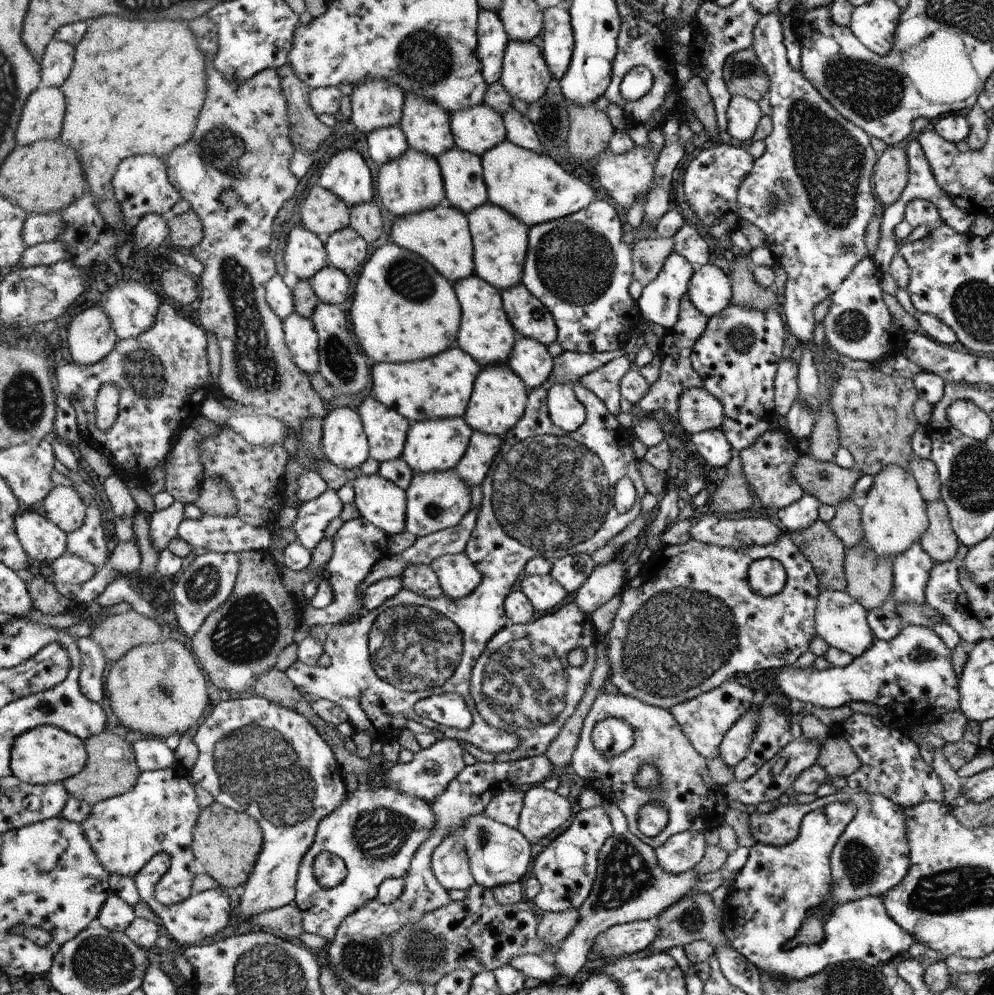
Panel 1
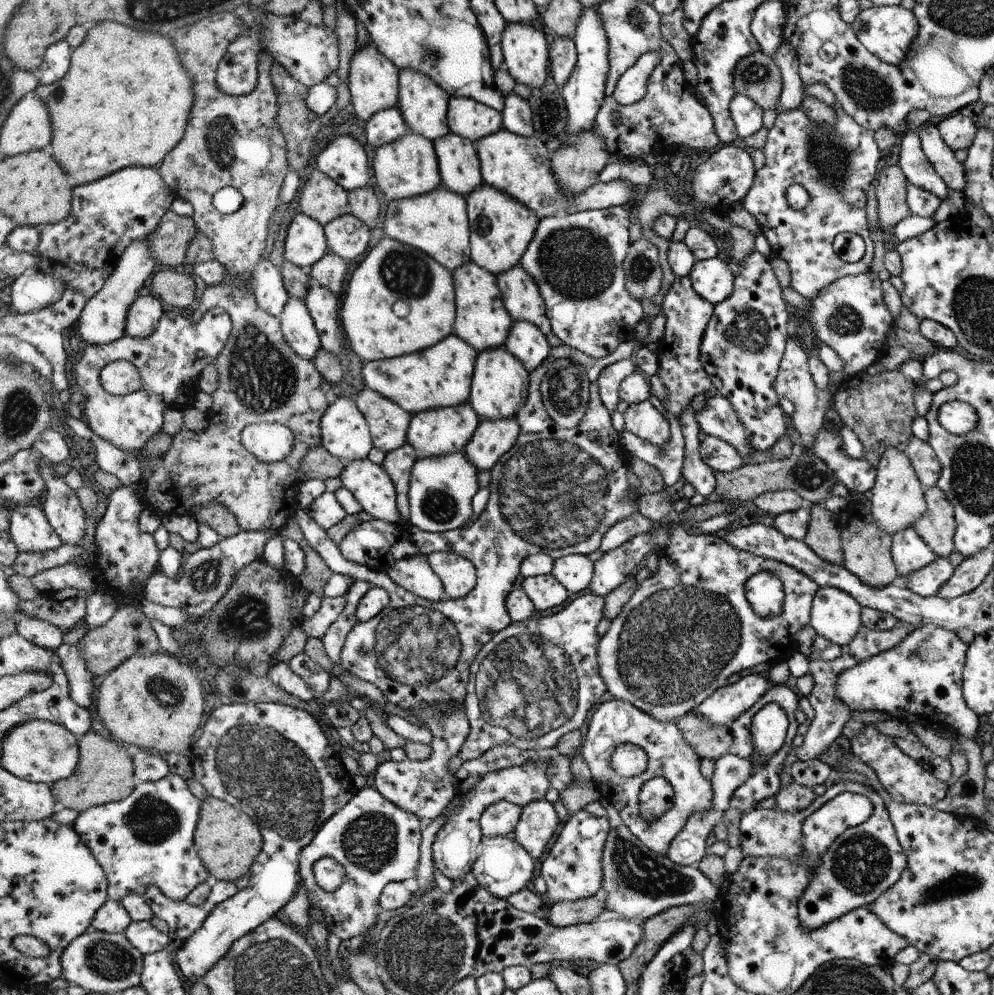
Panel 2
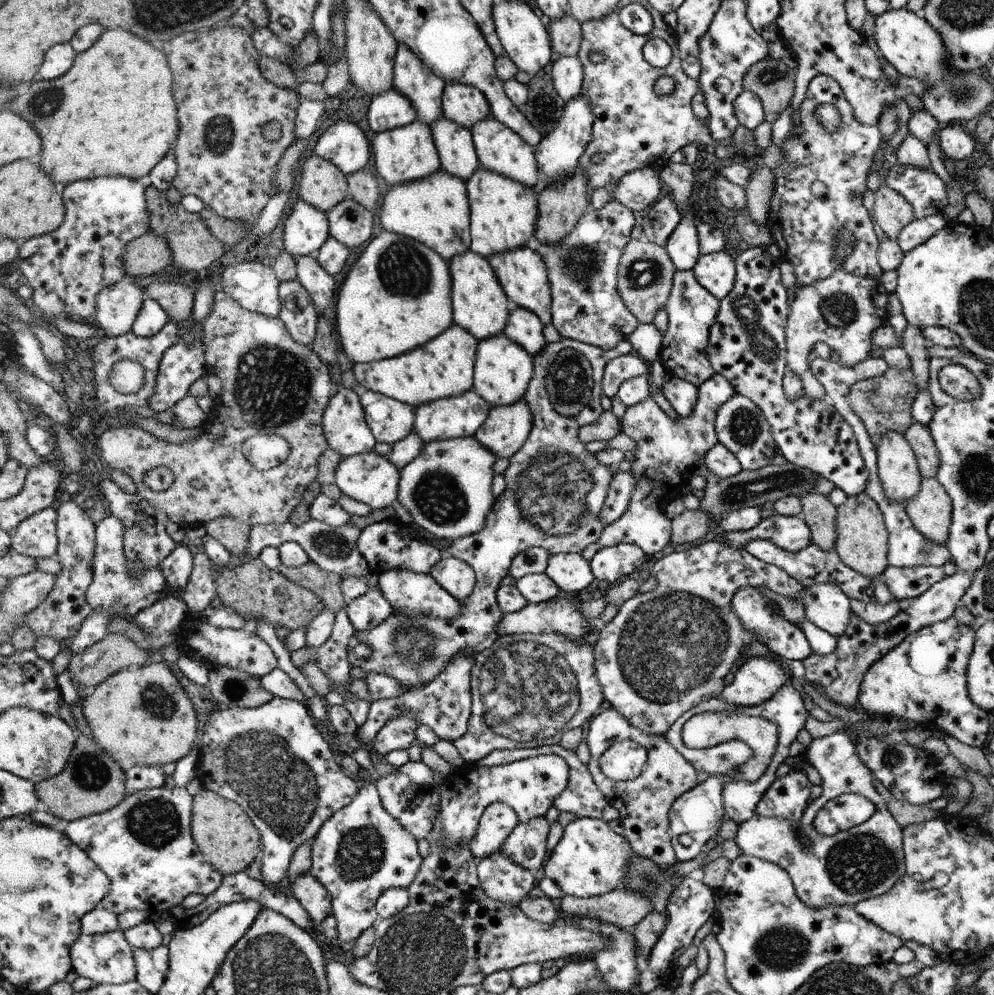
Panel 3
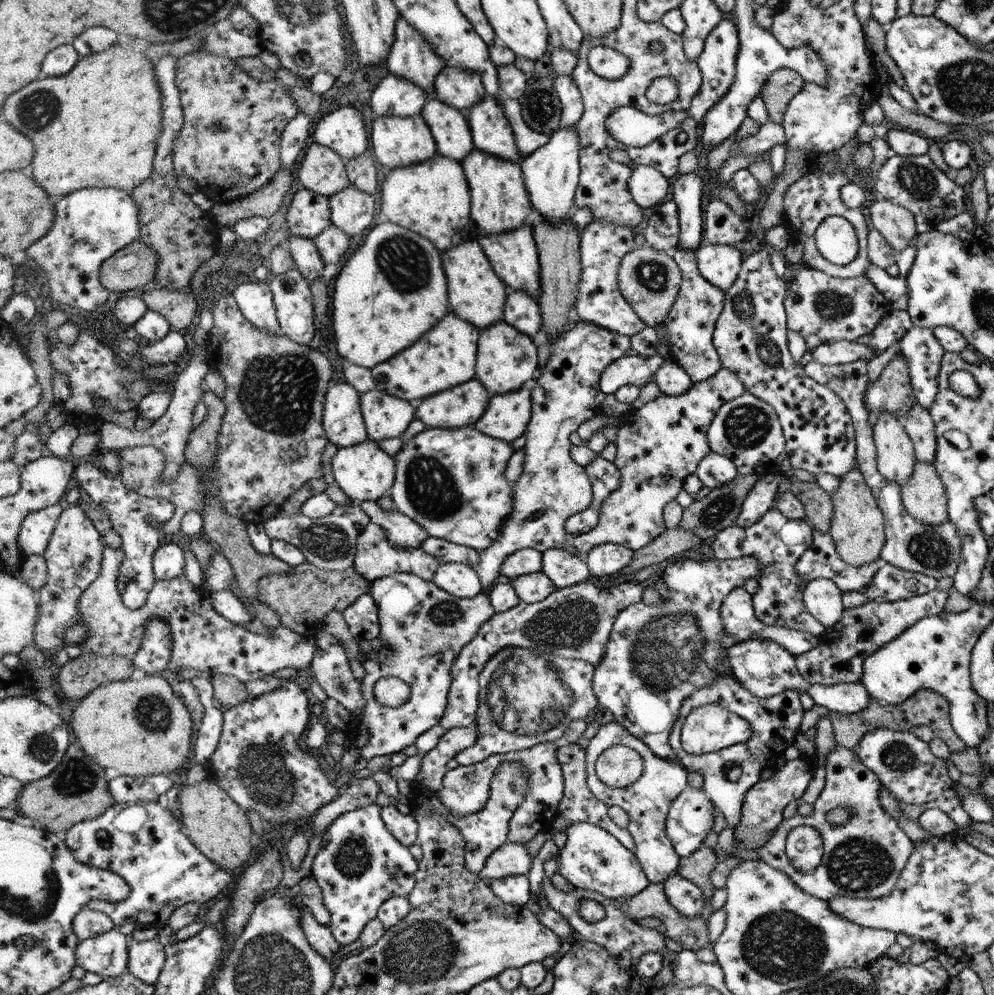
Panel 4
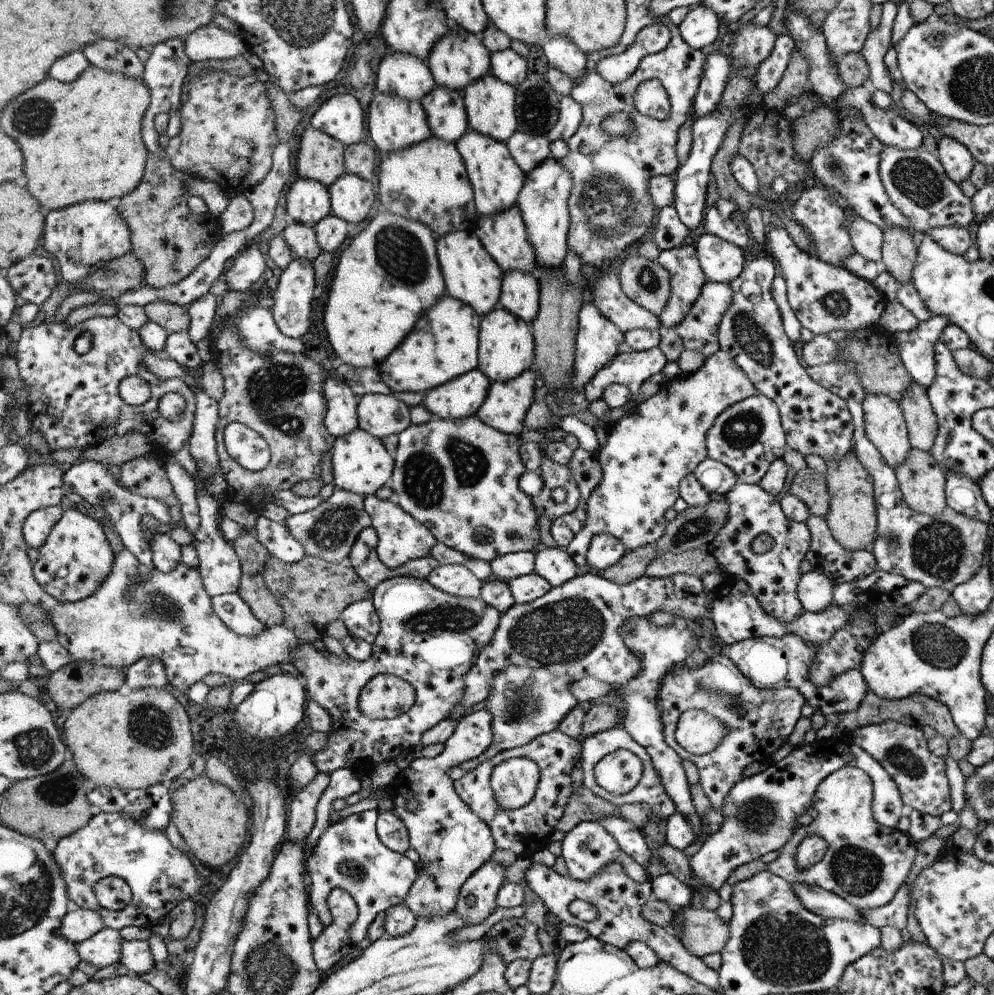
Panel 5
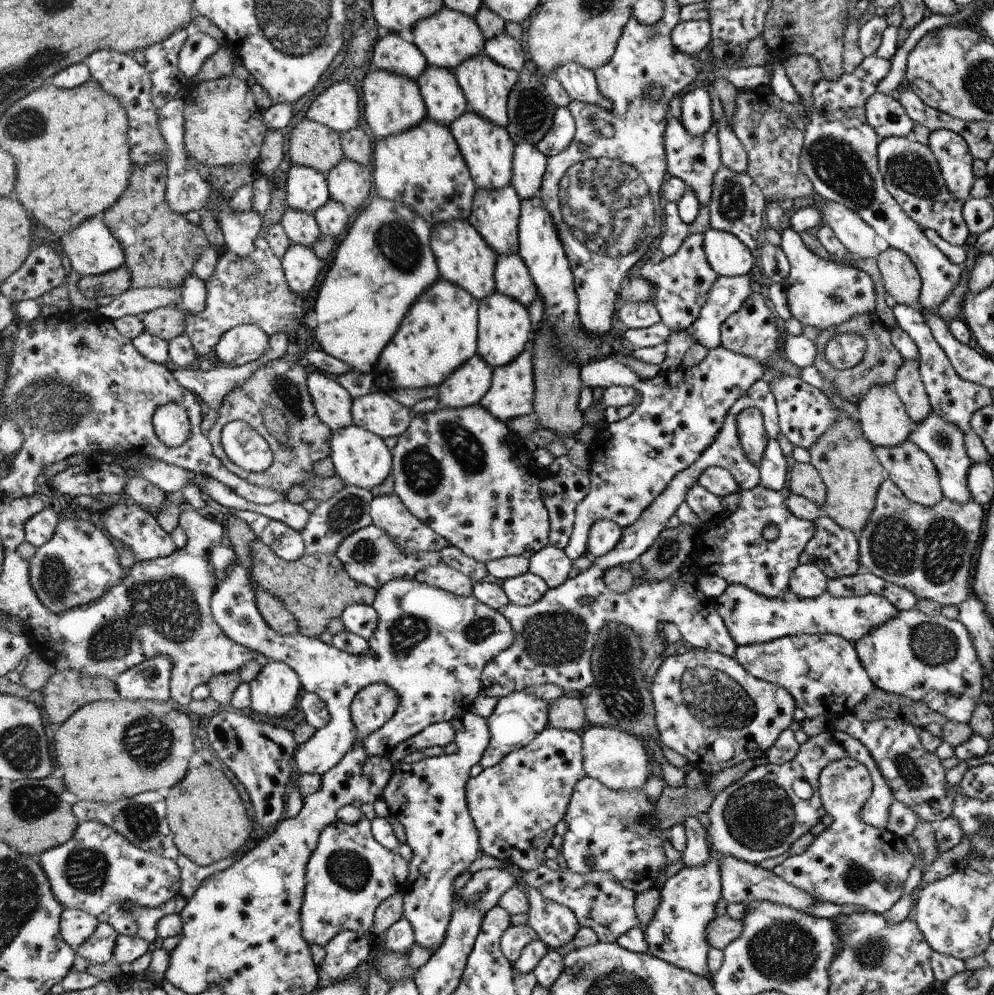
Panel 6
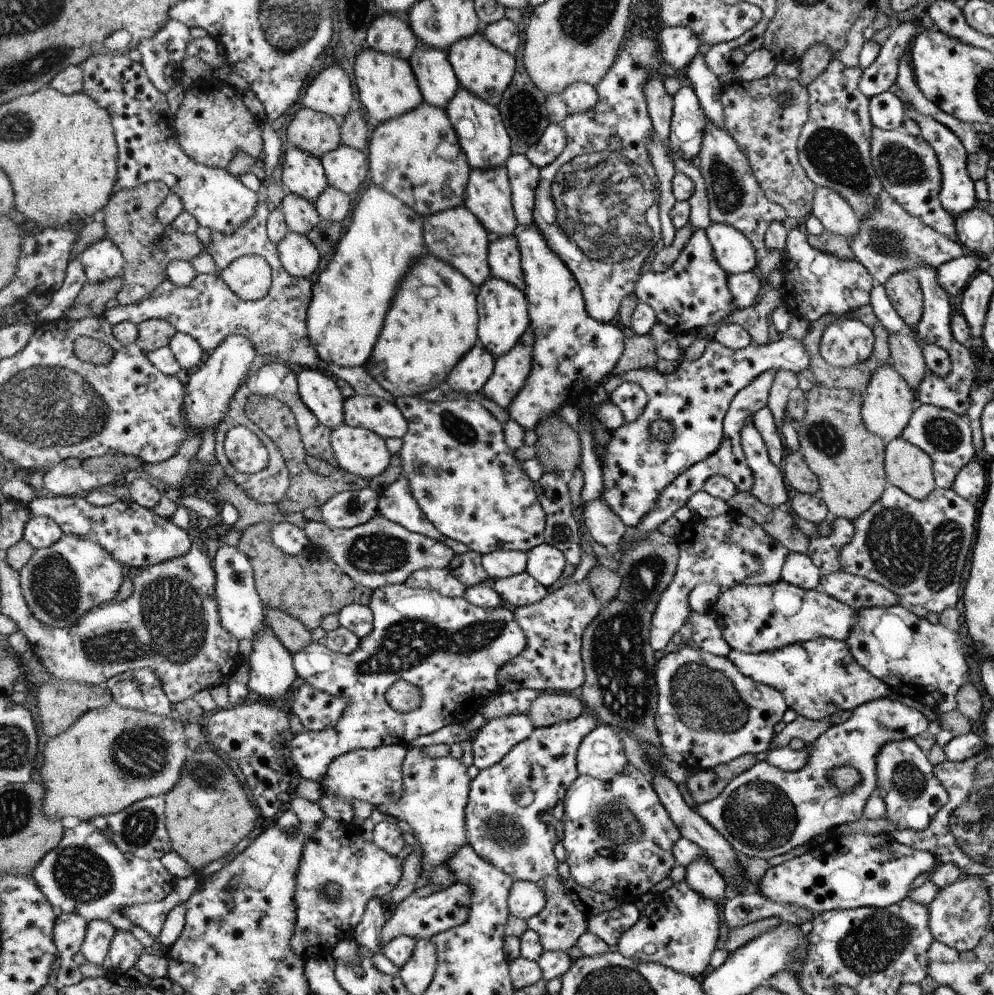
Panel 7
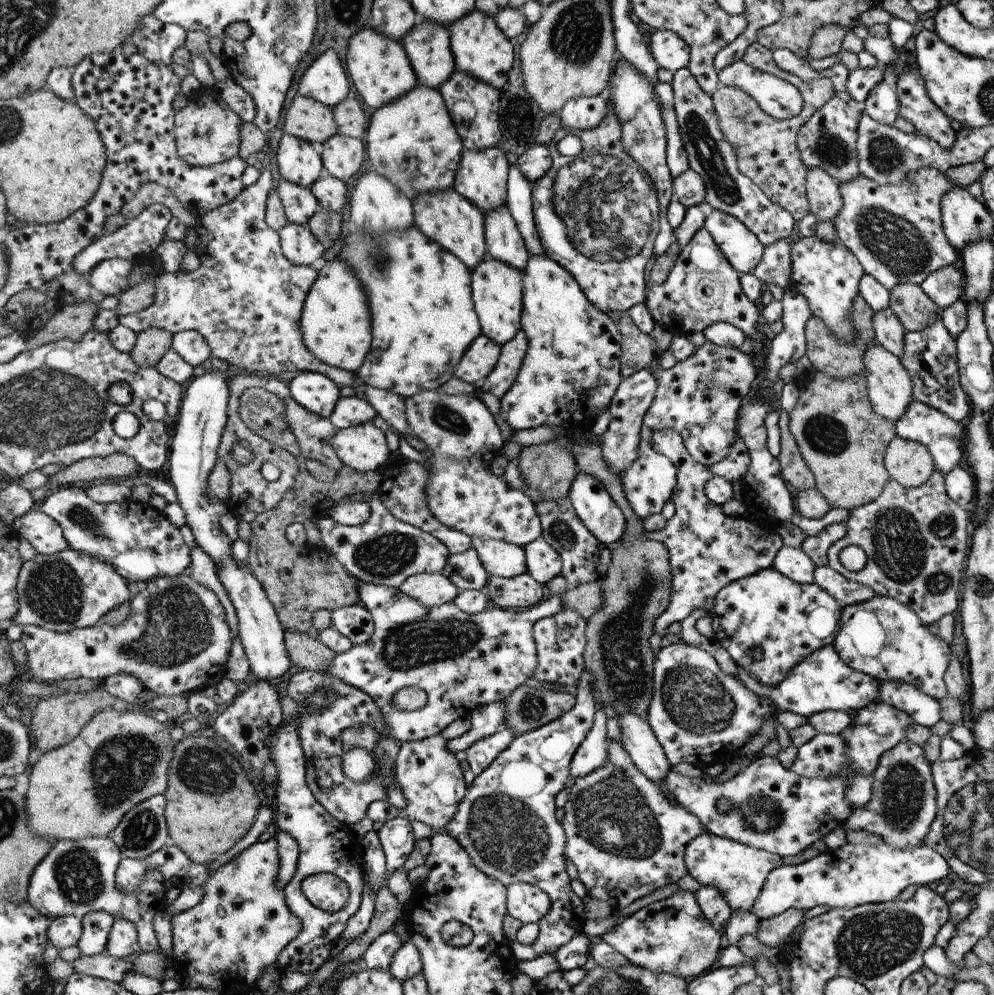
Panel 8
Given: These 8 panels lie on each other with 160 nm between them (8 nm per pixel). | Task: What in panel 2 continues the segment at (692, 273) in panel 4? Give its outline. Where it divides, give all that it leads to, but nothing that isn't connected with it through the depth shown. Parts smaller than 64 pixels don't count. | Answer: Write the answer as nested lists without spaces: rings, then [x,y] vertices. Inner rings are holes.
[[[685,276],[674,279],[661,306],[665,316],[665,333],[654,345],[658,360],[657,375],[668,388],[668,410],[679,419],[680,412],[691,404],[696,395],[713,390],[713,382],[699,358],[704,330],[712,318],[715,305],[704,300],[695,291],[690,276]]]

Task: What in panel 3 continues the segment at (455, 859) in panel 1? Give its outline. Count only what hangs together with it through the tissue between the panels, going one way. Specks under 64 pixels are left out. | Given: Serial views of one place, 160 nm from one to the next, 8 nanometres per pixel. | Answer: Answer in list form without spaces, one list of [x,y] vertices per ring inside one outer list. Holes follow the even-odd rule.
[[[536,755],[493,767],[466,763],[452,771],[439,788],[439,812],[443,818],[441,843],[468,845],[476,832],[484,809],[496,801],[505,802],[517,814],[519,824],[544,817],[547,810],[563,794],[569,777],[567,762],[558,755]]]

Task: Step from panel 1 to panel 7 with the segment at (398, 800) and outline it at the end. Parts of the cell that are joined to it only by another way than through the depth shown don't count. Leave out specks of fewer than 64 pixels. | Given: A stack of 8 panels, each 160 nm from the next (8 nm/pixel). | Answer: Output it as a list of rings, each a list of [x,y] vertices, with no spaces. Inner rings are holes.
[[[324,817],[319,820],[317,827],[304,841],[302,860],[296,875],[295,905],[298,922],[295,924],[294,938],[291,940],[292,952],[306,962],[309,958],[326,958],[335,946],[344,940],[351,940],[355,934],[355,927],[363,918],[364,906],[371,902],[371,898],[391,893],[398,886],[403,876],[403,860],[392,856],[384,849],[366,842],[360,836],[352,836],[350,832],[340,832],[340,826],[332,818]],[[338,883],[341,894],[332,901],[325,896],[325,884]]]

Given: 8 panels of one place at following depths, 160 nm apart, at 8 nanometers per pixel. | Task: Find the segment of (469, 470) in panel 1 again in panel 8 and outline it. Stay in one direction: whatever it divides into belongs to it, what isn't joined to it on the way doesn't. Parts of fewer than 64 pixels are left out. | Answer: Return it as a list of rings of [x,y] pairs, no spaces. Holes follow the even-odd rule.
[[[520,330],[510,343],[503,344],[498,366],[482,381],[482,386],[479,387],[480,391],[491,392],[499,399],[506,395],[516,380],[527,348],[528,341],[525,332]]]

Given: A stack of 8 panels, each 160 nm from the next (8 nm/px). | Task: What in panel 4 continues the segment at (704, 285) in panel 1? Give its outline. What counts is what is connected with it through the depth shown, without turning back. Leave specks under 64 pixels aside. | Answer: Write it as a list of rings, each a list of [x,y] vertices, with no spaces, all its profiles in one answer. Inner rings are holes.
[[[702,242],[695,250],[699,271],[725,293],[735,283],[742,267],[742,256],[734,245]]]

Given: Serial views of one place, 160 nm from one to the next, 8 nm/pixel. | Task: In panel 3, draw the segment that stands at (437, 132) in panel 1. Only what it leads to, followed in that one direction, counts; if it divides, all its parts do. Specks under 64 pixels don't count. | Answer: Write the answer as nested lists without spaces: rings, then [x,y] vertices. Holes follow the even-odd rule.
[[[398,44],[398,54],[395,56],[393,86],[406,95],[412,106],[416,109],[417,120],[424,121],[428,126],[443,116],[443,94],[446,90],[446,80],[437,75],[427,64],[421,60],[407,44]]]

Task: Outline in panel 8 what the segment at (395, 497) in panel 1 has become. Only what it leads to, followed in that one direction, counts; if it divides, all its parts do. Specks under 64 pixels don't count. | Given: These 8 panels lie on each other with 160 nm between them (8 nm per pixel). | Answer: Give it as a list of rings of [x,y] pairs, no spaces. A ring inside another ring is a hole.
[[[372,421],[337,429],[331,445],[344,467],[352,467],[360,472],[376,471],[392,456],[386,433]]]

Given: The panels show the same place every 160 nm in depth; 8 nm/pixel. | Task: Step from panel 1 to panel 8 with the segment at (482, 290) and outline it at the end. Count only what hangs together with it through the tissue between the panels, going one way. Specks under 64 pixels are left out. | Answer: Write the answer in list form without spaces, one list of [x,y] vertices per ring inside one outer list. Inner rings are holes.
[[[444,189],[443,191],[430,191],[416,195],[411,203],[414,205],[415,225],[432,240],[438,241],[445,249],[454,253],[468,268],[478,267],[488,256],[486,239],[486,214],[464,195],[456,192],[456,189]]]

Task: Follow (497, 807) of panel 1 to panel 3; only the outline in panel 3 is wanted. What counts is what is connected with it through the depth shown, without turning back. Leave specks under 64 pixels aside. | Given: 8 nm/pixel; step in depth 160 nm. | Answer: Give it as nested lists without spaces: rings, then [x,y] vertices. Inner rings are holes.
[[[502,801],[489,804],[469,842],[471,853],[477,860],[494,855],[518,824],[517,814],[511,806]]]

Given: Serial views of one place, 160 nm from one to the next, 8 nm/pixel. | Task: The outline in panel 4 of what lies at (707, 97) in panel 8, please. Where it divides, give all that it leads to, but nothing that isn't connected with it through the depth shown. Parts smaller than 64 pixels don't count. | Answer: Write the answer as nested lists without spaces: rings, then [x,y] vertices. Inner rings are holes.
[[[721,199],[712,200],[706,208],[703,240],[708,244],[733,245],[746,238],[746,226],[740,216]]]

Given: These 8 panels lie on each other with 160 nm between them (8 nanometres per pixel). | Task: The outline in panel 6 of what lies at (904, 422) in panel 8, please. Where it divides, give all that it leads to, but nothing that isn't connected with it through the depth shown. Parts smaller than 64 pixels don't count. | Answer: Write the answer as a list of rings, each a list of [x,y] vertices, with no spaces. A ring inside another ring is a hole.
[[[933,408],[926,419],[914,425],[914,430],[909,438],[915,441],[924,452],[927,452],[934,461],[935,467],[939,471],[939,483],[942,485],[943,496],[958,501],[960,504],[971,499],[967,485],[967,474],[974,463],[965,449],[964,437],[960,427],[944,420],[943,416]]]

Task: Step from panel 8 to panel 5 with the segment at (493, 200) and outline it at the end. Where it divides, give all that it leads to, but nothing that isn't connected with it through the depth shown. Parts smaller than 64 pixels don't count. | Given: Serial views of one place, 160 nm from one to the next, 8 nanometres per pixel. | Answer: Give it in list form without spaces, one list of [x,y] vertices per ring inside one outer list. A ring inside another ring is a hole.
[[[517,205],[493,214],[493,218],[490,215],[479,215],[474,233],[482,241],[483,247],[487,249],[492,258],[500,264],[504,274],[514,269],[536,273],[535,252],[528,240],[527,227]]]

